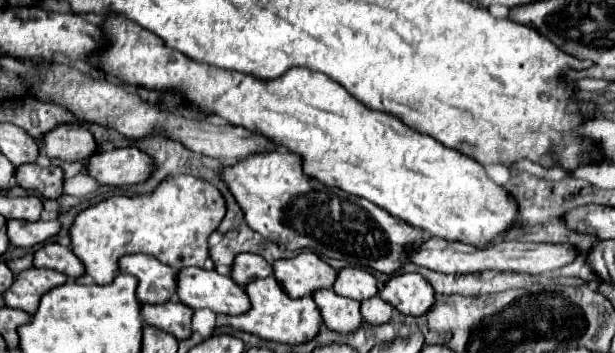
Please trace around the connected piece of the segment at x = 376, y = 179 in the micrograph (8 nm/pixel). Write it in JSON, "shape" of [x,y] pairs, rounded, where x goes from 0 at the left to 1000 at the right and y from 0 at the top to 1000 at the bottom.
{"shape":[[[176,45],[166,79],[179,91],[179,147],[166,159],[166,193],[172,193],[176,215],[218,244],[237,238],[237,249],[250,249],[250,261],[257,261],[257,249],[302,249],[322,317],[354,323],[374,351],[397,357],[413,374],[426,374],[426,385],[439,385],[439,397],[452,397],[452,408],[459,408],[472,431],[485,431],[494,448],[501,499],[511,499],[533,527],[546,527],[563,550],[589,555],[608,572],[637,612],[693,652],[699,674],[722,674],[774,703],[790,703],[810,680],[820,680],[823,657],[849,635],[842,623],[842,572],[820,527],[810,527],[790,493],[784,465],[777,465],[771,448],[751,442],[751,431],[738,431],[735,419],[712,408],[712,397],[699,391],[696,380],[660,357],[641,323],[592,300],[585,283],[569,272],[563,249],[556,249],[543,227],[533,227],[533,215],[527,215],[524,204],[511,204],[501,193],[472,193],[455,221],[426,232],[410,210],[390,210],[312,176],[299,153],[270,136],[257,102],[250,102],[247,91],[234,91],[202,45]]]}

